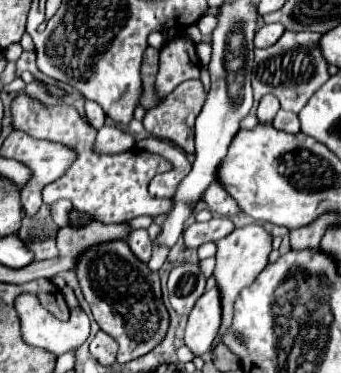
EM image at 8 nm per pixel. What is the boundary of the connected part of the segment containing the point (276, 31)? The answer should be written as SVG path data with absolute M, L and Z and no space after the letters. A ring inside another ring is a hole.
M281 23L263 25L255 35L255 47L271 47L273 43L277 43L277 39L283 35L283 31L285 31L285 27Z

